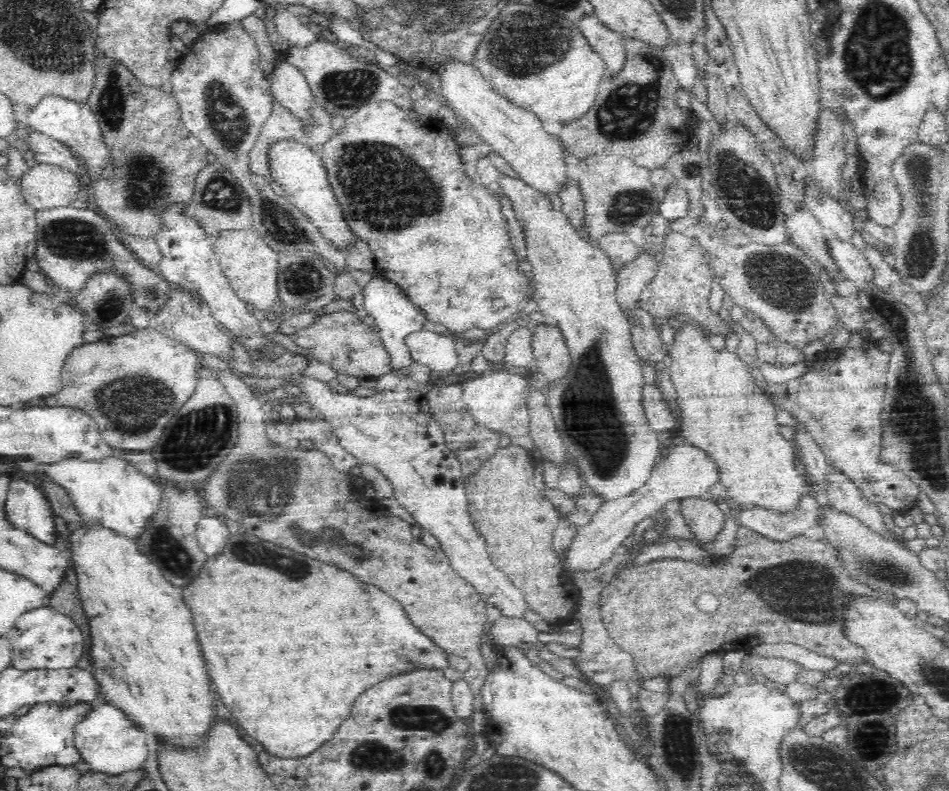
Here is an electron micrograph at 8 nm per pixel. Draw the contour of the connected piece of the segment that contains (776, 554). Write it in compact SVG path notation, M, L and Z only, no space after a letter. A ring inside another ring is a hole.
M740 527L737 530L737 546L736 551L732 552L730 556L724 556L722 559L717 559L714 562L714 566L700 566L695 562L686 562L685 560L672 560L671 558L662 558L662 560L654 560L644 565L636 565L630 563L624 569L610 580L610 584L602 590L602 621L604 625L608 627L609 636L614 638L616 644L628 654L631 654L633 663L635 666L635 674L643 680L648 678L654 678L655 676L664 676L664 678L674 678L680 676L684 672L685 668L696 660L703 659L708 653L716 653L717 651L730 651L730 650L748 650L751 646L757 644L769 643L769 642L792 642L796 643L804 648L808 648L812 651L818 652L824 656L832 656L840 659L842 663L850 663L856 666L860 663L866 654L866 649L853 643L846 637L844 628L846 628L846 610L848 610L848 602L854 600L854 598L879 598L879 600L887 600L890 604L895 605L898 600L898 595L892 593L892 591L878 590L874 587L870 587L868 583L860 581L858 578L852 577L842 559L838 557L838 550L830 544L825 542L810 542L806 536L798 536L798 538L790 539L789 541L772 541L751 532L750 530ZM704 592L713 592L719 598L719 608L714 612L714 616L706 616L706 613L702 614L698 608L696 608L696 598Z

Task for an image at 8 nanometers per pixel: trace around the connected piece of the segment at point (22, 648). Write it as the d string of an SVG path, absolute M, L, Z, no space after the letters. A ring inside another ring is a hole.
M38 607L22 614L6 635L11 644L11 666L24 669L62 669L77 666L85 650L84 635L71 616L52 607Z

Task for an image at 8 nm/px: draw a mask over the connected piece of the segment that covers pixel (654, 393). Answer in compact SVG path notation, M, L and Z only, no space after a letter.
M658 384L645 385L642 391L645 415L653 431L656 433L664 432L664 430L677 432L678 417L669 409Z

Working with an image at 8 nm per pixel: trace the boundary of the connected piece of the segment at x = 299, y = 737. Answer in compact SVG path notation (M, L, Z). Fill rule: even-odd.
M240 530L238 534L230 533L226 546L217 555L207 557L198 574L183 586L181 593L192 611L194 624L196 624L196 630L202 642L202 650L210 666L210 676L214 680L214 688L218 690L222 702L238 718L240 726L250 736L254 736L253 739L262 745L265 751L280 755L281 758L302 758L302 755L312 754L324 742L328 742L338 730L338 725L349 715L354 698L362 694L366 686L372 686L378 680L381 681L418 667L445 669L450 666L448 652L432 642L432 639L425 634L420 633L406 616L403 606L374 583L362 581L360 577L350 571L340 569L334 563L327 563L284 546L277 546L247 531Z

